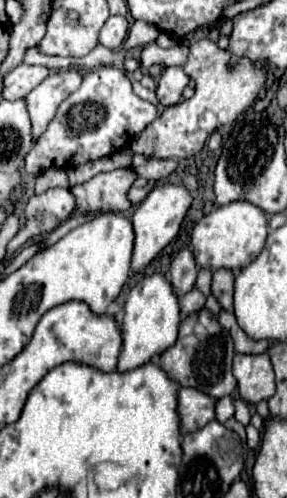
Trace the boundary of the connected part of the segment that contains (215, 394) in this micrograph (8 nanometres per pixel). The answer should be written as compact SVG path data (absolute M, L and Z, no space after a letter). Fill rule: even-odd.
M201 310L185 318L175 346L171 346L161 354L159 366L179 386L199 388L205 394L211 394L211 398L219 400L231 394L237 386L231 374L231 360L233 360L231 336L227 334L227 330L219 326L219 322L207 310Z

